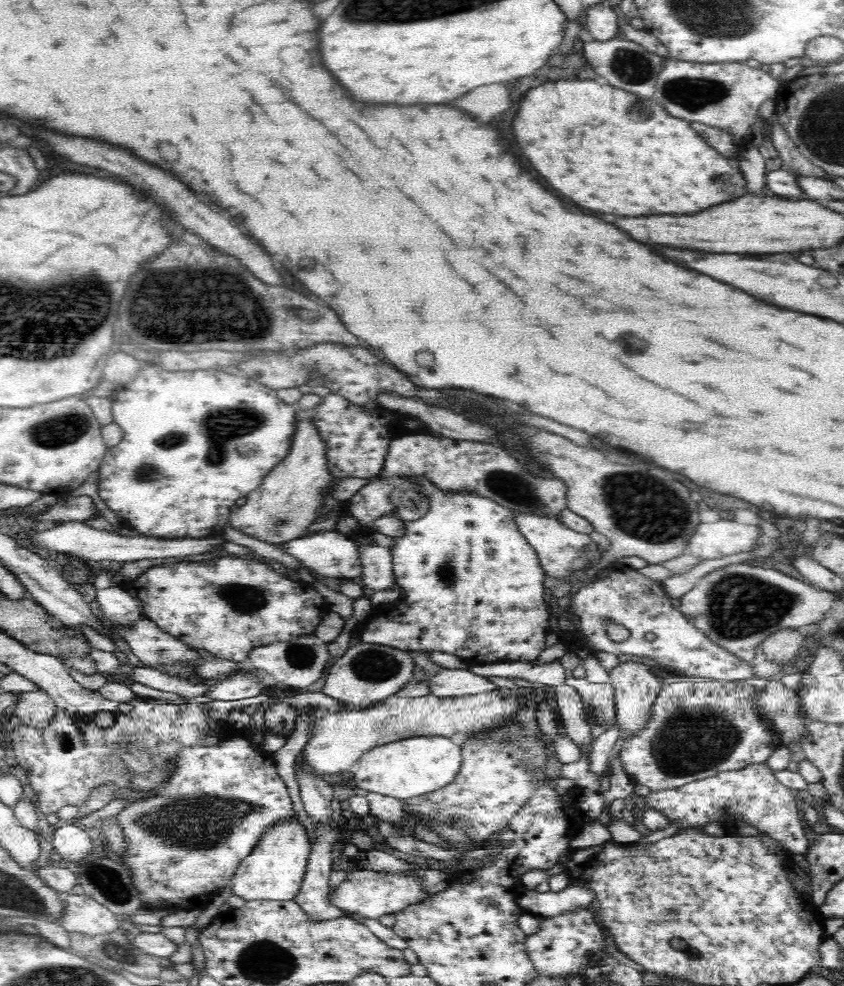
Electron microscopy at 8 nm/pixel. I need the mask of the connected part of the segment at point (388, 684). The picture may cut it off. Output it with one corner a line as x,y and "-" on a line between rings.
358,640
350,644
349,649
326,670
322,693
340,700
346,710
373,707
406,688
406,684
414,678
415,666
408,651

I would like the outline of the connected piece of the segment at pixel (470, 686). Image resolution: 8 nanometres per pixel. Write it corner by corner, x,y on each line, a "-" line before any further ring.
444,669
434,675
430,682
432,696
439,698
456,698
497,691
499,687
488,680
488,677
478,676
469,669

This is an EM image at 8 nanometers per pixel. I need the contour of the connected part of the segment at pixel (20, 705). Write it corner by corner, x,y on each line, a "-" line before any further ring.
44,691
23,692
17,701
14,712
28,729
46,728
55,717
56,705
53,699

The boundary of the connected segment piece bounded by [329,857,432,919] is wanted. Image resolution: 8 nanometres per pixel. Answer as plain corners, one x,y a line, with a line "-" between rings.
362,857
356,859
356,866
347,873
347,877
332,892
329,892
330,904
344,914
359,914
365,918
379,919
381,916
395,914
410,906
428,900
432,893
422,885
422,874
402,875
390,872
376,872
367,865

